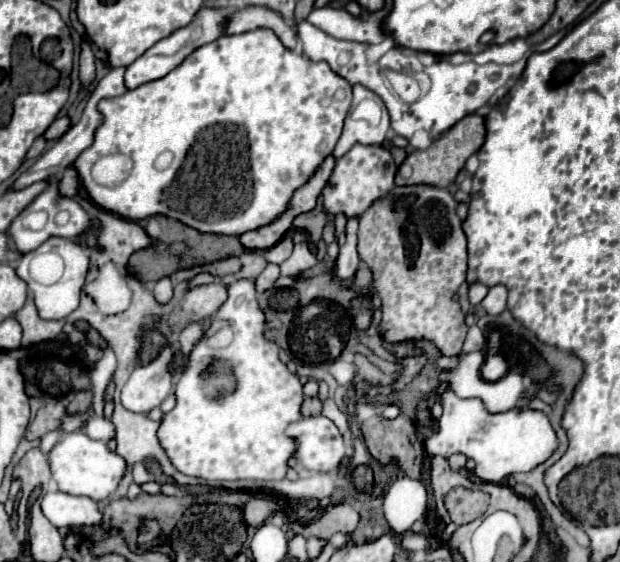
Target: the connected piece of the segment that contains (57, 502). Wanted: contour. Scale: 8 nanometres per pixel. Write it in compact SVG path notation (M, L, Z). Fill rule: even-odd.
M48 492L42 500L44 516L56 528L68 526L102 526L104 516L100 516L100 506L86 496L70 496L64 492Z

